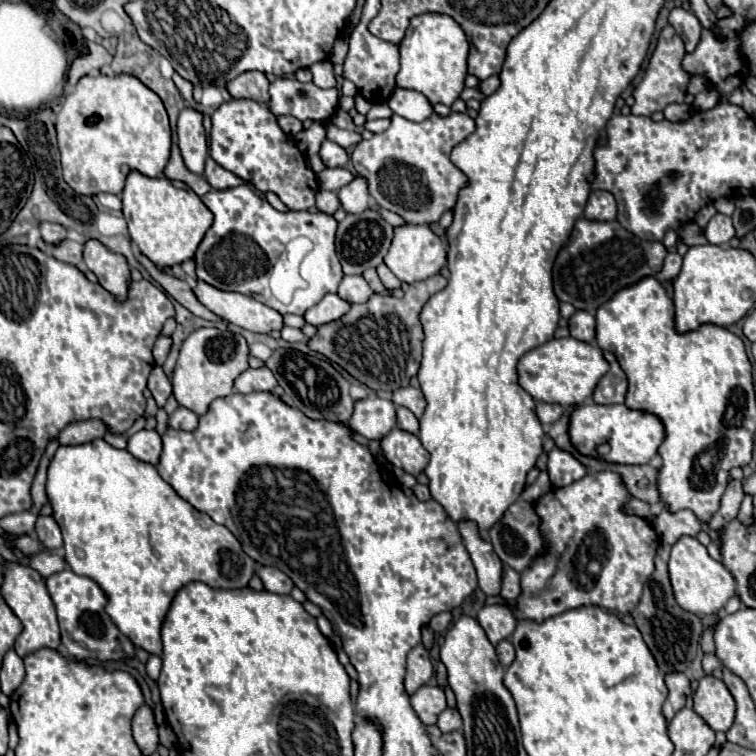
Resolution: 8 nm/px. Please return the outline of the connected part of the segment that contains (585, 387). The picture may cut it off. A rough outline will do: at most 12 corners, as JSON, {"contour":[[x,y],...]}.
{"contour":[[549,340],[519,364],[533,400],[573,406],[609,370],[595,344]]}

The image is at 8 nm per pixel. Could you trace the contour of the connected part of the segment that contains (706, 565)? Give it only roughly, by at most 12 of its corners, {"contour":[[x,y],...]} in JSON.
{"contour":[[697,538],[673,544],[675,600],[699,616],[735,596],[733,574]]}

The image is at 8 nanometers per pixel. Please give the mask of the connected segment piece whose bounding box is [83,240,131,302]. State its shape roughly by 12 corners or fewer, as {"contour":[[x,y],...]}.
{"contour":[[87,240],[83,258],[99,284],[119,302],[131,288],[125,256]]}

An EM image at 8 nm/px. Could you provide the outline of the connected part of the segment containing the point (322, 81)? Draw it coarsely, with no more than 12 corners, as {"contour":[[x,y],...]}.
{"contour":[[329,60],[315,62],[309,68],[319,88],[337,84],[333,64]]}

